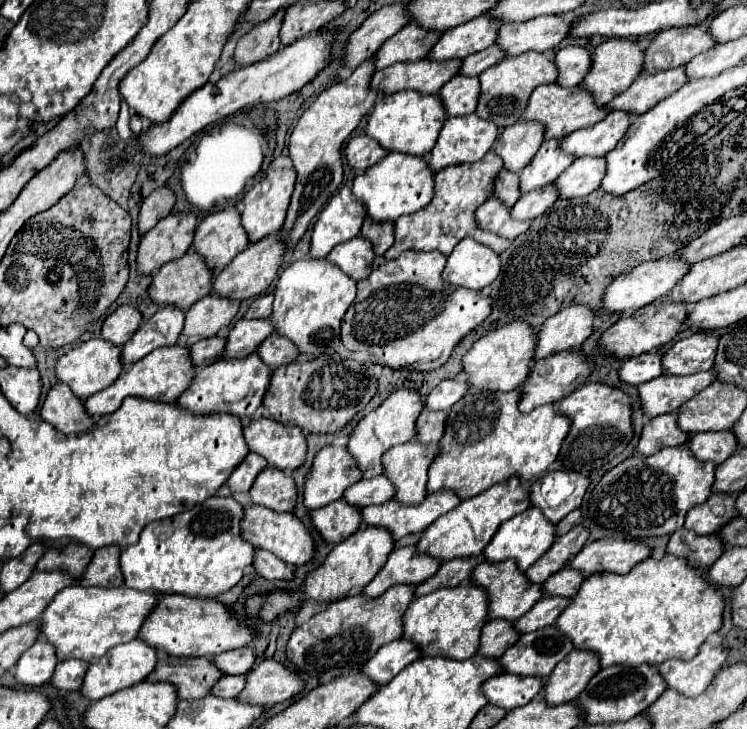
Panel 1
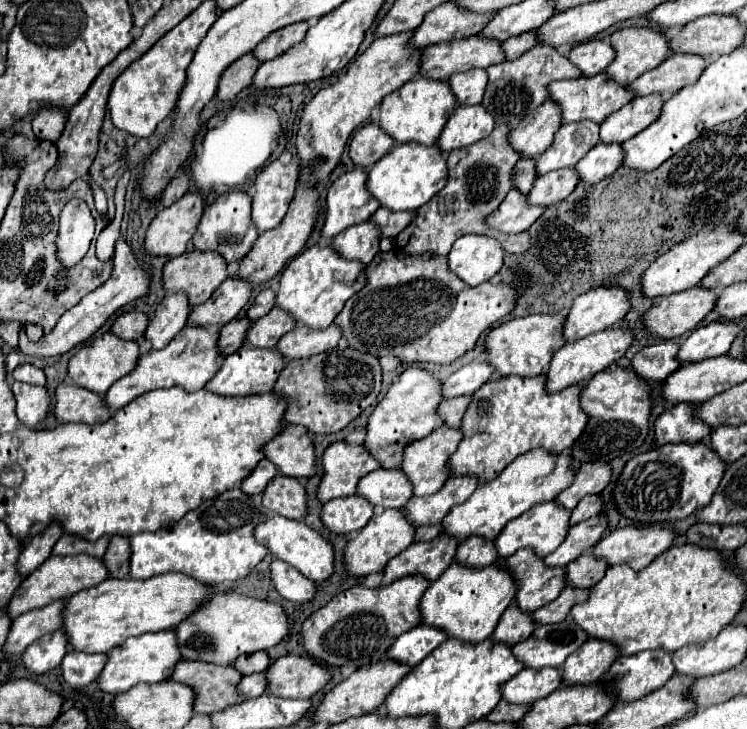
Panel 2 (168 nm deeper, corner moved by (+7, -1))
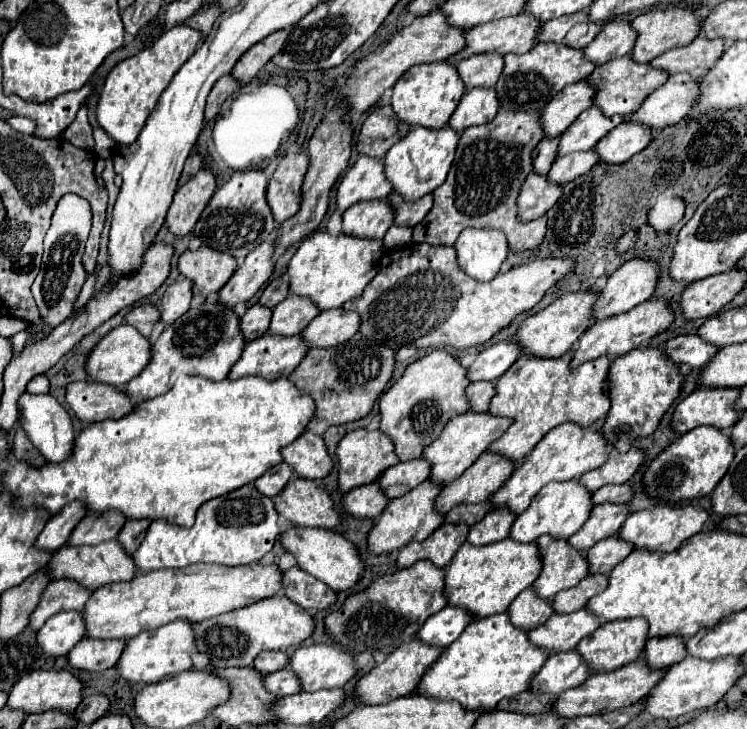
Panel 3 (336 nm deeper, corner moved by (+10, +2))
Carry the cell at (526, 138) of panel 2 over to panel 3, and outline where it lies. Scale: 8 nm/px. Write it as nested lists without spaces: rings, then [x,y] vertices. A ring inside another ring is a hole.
[[[586,80],[570,84],[562,92],[558,92],[552,102],[548,102],[540,112],[544,138],[560,136],[560,132],[564,132],[578,118],[580,112],[592,106],[592,96],[594,88],[590,88]]]

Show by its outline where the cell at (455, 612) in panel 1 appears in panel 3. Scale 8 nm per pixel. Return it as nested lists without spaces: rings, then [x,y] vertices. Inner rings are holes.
[[[510,538],[488,546],[460,546],[452,562],[446,566],[444,598],[448,606],[466,610],[474,620],[506,612],[510,602],[538,578],[542,568],[536,544],[520,544]]]

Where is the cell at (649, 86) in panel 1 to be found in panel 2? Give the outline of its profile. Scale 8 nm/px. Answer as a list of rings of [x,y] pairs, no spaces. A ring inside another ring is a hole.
[[[671,53],[665,63],[643,73],[629,87],[637,93],[637,97],[651,93],[663,93],[665,97],[671,97],[681,91],[681,87],[695,83],[705,67],[707,61],[701,55]]]

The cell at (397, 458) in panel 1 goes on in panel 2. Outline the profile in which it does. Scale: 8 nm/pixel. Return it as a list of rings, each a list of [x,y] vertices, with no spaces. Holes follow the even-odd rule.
[[[439,427],[435,429],[431,435],[411,443],[411,447],[407,447],[405,451],[405,459],[403,459],[403,471],[407,473],[407,477],[411,477],[411,483],[413,483],[413,493],[419,495],[419,497],[425,497],[425,495],[433,495],[437,493],[445,481],[451,477],[451,467],[449,467],[449,459],[451,455],[455,453],[459,441],[463,439],[463,431],[459,429],[451,429],[451,427]]]

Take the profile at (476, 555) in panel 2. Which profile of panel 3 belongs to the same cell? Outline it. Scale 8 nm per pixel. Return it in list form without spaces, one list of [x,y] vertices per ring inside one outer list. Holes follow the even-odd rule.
[[[504,508],[494,510],[494,512],[486,514],[484,520],[476,522],[474,526],[470,526],[468,542],[472,546],[486,546],[490,542],[492,544],[500,542],[500,540],[508,538],[512,522],[514,522],[514,514],[510,514],[508,510],[504,510]]]

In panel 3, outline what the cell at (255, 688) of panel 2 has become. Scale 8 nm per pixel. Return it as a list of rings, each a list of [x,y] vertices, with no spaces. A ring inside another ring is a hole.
[[[282,668],[276,672],[270,672],[264,676],[264,688],[272,692],[274,696],[288,696],[298,692],[298,678],[292,674],[292,670]]]

